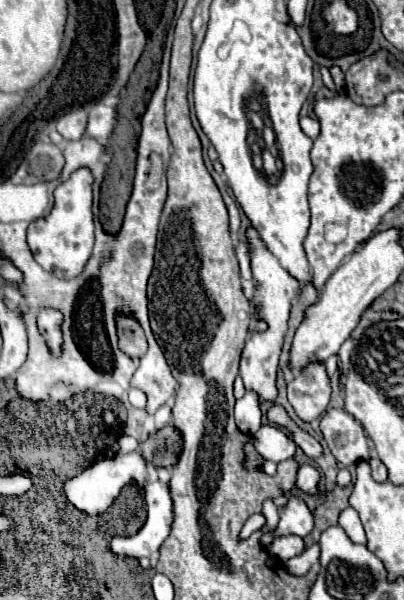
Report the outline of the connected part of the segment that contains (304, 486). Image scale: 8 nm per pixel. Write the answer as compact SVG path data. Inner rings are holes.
M306 462L300 466L296 476L296 488L308 496L320 496L320 472L314 464Z

